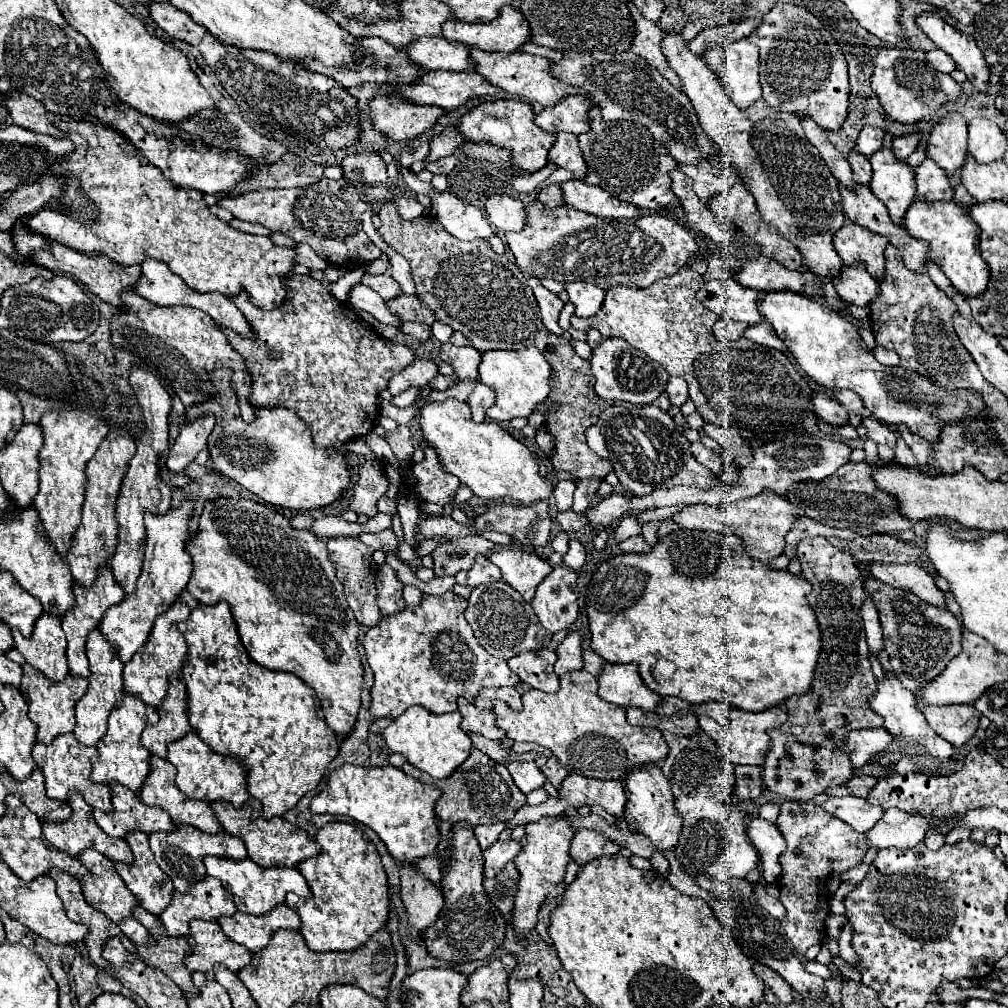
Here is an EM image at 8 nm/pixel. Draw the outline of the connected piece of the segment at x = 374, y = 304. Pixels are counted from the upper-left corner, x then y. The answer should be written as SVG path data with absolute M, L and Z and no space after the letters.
M358 283L358 285L354 285L354 287L350 289L346 303L352 305L354 309L372 313L372 315L374 315L380 323L384 323L384 325L398 325L398 323L400 323L400 319L394 317L394 315L388 311L388 307L384 305L384 299L382 299L378 293L370 291L370 287L366 287L366 285L362 285L362 283Z

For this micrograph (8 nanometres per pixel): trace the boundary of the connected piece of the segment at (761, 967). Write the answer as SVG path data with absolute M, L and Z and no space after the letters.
M754 963L754 973L764 981L764 985L782 1001L782 1003L790 1003L794 997L792 997L792 989L790 985L776 973L776 971L770 971L770 967L766 967L764 963Z

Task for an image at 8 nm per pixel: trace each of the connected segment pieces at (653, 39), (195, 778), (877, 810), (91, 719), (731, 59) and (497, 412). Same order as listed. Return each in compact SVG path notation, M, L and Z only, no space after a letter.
M628 1L628 7L630 7L630 13L632 13L632 19L634 19L634 25L636 25L636 35L634 35L634 41L630 45L630 49L644 57L650 65L654 65L676 89L680 89L680 79L678 75L670 69L666 57L662 55L660 51L660 27L656 23L650 23L648 19L642 19L642 15L638 15L638 9L634 7L634 3Z
M188 733L186 737L174 741L168 745L168 761L176 765L176 785L188 799L208 799L214 801L230 801L236 809L242 807L248 799L248 787L246 787L246 773L244 767L240 767L240 759L232 755L220 755L212 751L196 733Z
M852 795L828 797L828 801L822 803L822 809L826 809L826 813L832 813L834 817L842 819L844 823L852 825L852 829L858 833L870 831L870 827L874 827L876 821L884 813L882 807L874 807L866 799L852 797Z
M92 631L86 643L86 655L90 661L90 685L86 695L76 703L76 729L74 735L78 741L82 741L82 745L86 747L96 747L98 741L102 739L102 735L106 733L106 721L110 711L114 711L114 707L118 707L118 703L122 701L122 687L124 687L124 679L122 679L122 669L124 663L118 661L116 651L108 645L108 641L100 635L100 631Z
M740 39L726 47L712 47L702 57L718 75L734 105L746 109L754 101L762 99L758 79L758 47Z
M534 347L520 351L486 351L482 353L482 361L478 365L478 381L494 389L496 401L486 411L486 417L492 421L510 421L512 417L528 417L534 407L546 399L550 387L550 365L542 357L542 353Z

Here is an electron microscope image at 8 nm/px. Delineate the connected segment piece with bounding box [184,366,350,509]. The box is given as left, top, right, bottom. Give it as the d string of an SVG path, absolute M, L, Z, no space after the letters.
M222 366L222 371L210 371L210 381L216 387L216 395L196 403L194 407L186 407L186 421L194 421L196 417L204 415L204 413L214 413L216 418L216 427L210 433L208 439L208 450L214 461L214 469L220 471L222 475L234 479L236 483L240 483L242 487L246 487L250 493L258 495L260 499L264 499L270 505L276 507L290 507L290 509L316 509L316 507L324 507L330 505L334 499L340 497L340 493L346 489L348 481L350 481L350 473L348 473L348 465L346 459L336 453L334 449L324 449L324 447L316 447L310 435L310 427L306 427L306 423L294 415L294 411L288 409L268 409L268 407L254 407L256 417L252 423L246 423L240 417L240 409L238 409L237 394L230 385L230 379L233 371Z

